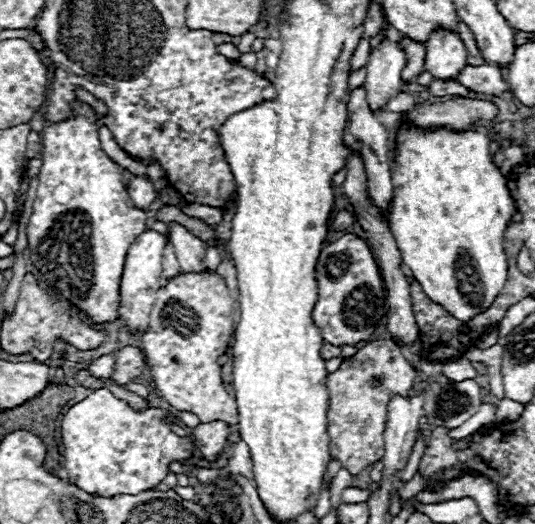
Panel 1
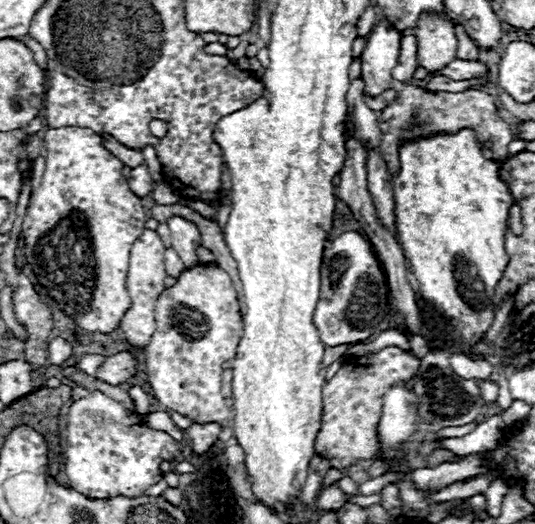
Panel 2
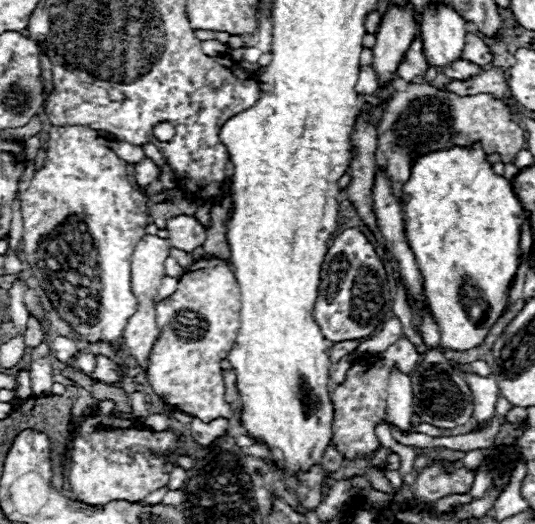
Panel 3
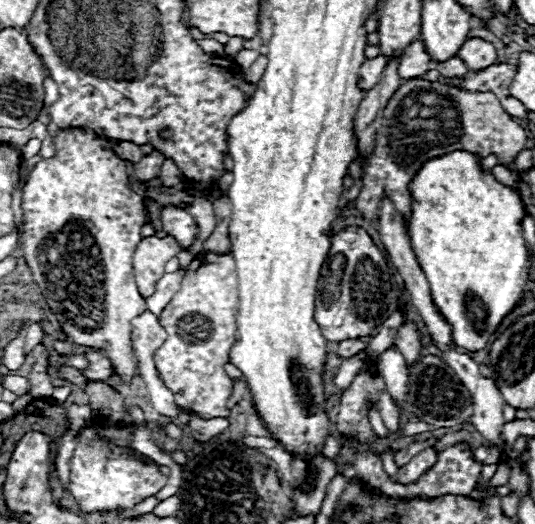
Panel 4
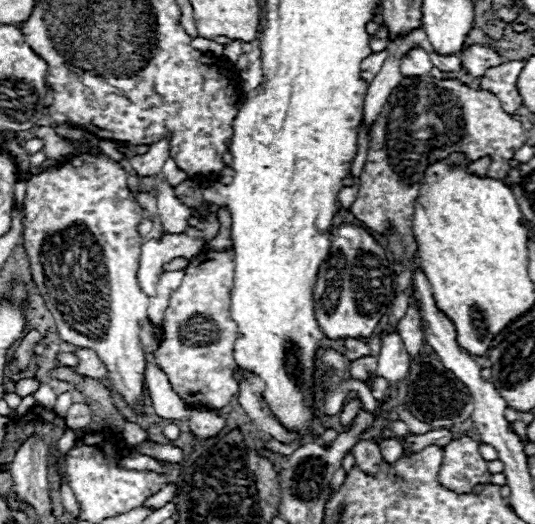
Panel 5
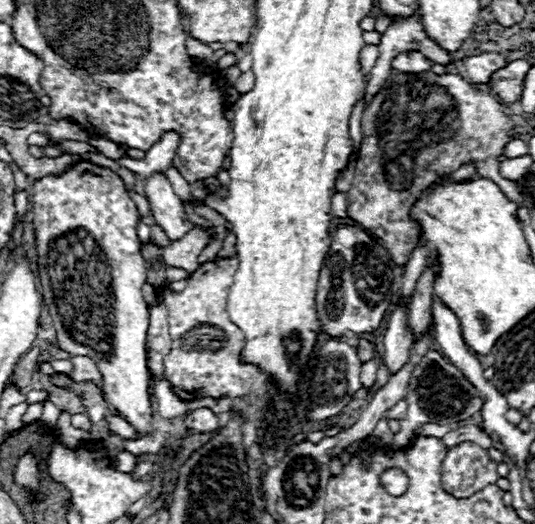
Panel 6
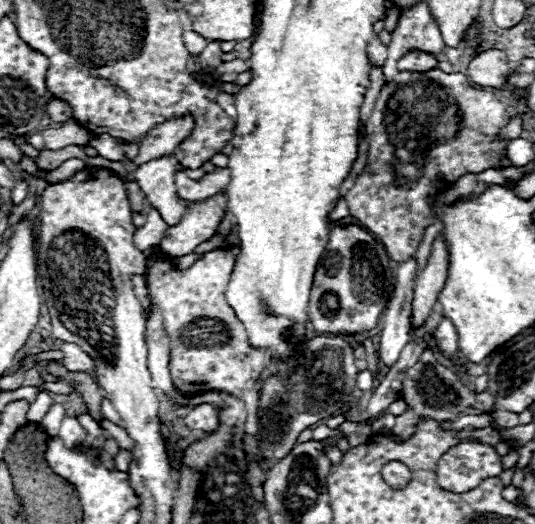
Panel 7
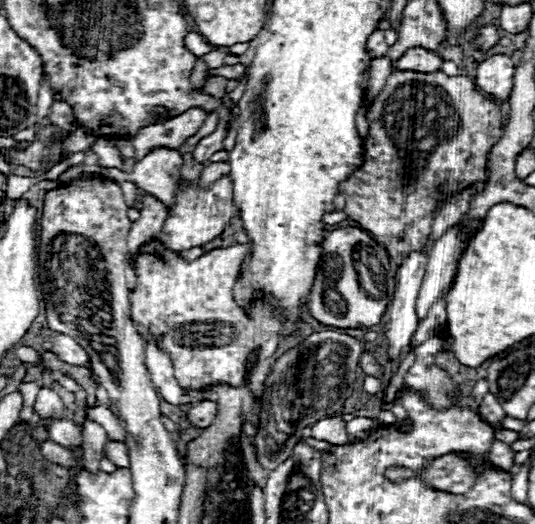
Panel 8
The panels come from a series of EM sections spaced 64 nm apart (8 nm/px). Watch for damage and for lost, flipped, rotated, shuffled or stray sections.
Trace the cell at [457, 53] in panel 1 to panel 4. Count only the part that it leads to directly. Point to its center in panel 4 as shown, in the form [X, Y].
[446, 24]

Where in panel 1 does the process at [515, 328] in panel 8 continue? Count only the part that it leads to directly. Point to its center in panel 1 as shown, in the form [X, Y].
[451, 206]

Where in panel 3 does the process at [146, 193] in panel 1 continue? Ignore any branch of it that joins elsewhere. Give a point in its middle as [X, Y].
[147, 172]

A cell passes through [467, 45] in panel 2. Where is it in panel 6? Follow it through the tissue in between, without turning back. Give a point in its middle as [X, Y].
[481, 67]

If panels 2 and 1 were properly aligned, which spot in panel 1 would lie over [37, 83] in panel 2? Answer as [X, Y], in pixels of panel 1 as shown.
[38, 78]

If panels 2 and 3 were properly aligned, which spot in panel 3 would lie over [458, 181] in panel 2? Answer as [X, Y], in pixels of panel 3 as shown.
[466, 191]

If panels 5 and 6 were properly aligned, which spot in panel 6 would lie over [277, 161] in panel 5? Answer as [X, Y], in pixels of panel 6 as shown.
[274, 168]

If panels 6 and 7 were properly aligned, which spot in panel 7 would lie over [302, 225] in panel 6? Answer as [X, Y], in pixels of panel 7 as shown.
[303, 220]

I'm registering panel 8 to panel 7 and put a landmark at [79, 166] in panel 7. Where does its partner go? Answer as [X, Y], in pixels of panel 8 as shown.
[73, 168]

